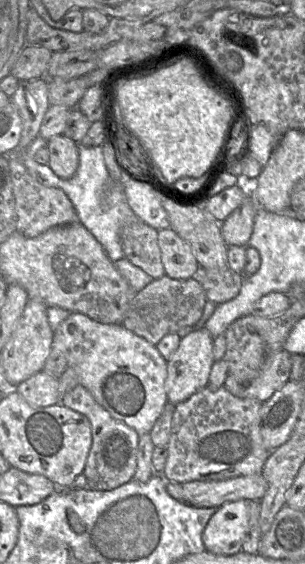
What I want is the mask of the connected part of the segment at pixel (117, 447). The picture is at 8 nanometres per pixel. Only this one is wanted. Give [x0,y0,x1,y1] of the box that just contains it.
[60,384,137,490]

